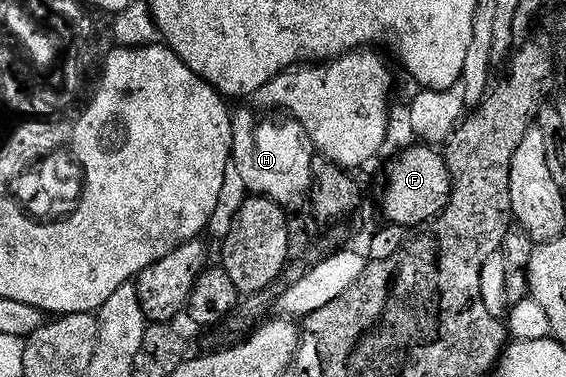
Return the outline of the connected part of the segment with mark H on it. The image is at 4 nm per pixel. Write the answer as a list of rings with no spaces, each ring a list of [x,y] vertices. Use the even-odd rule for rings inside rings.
[[[249,111],[236,112],[233,115],[233,158],[231,163],[235,171],[241,174],[241,183],[249,190],[250,196],[261,195],[264,199],[275,201],[280,207],[292,209],[310,198],[315,148],[307,129],[303,129],[303,125],[299,125],[291,117],[265,118],[269,119],[260,123]]]

